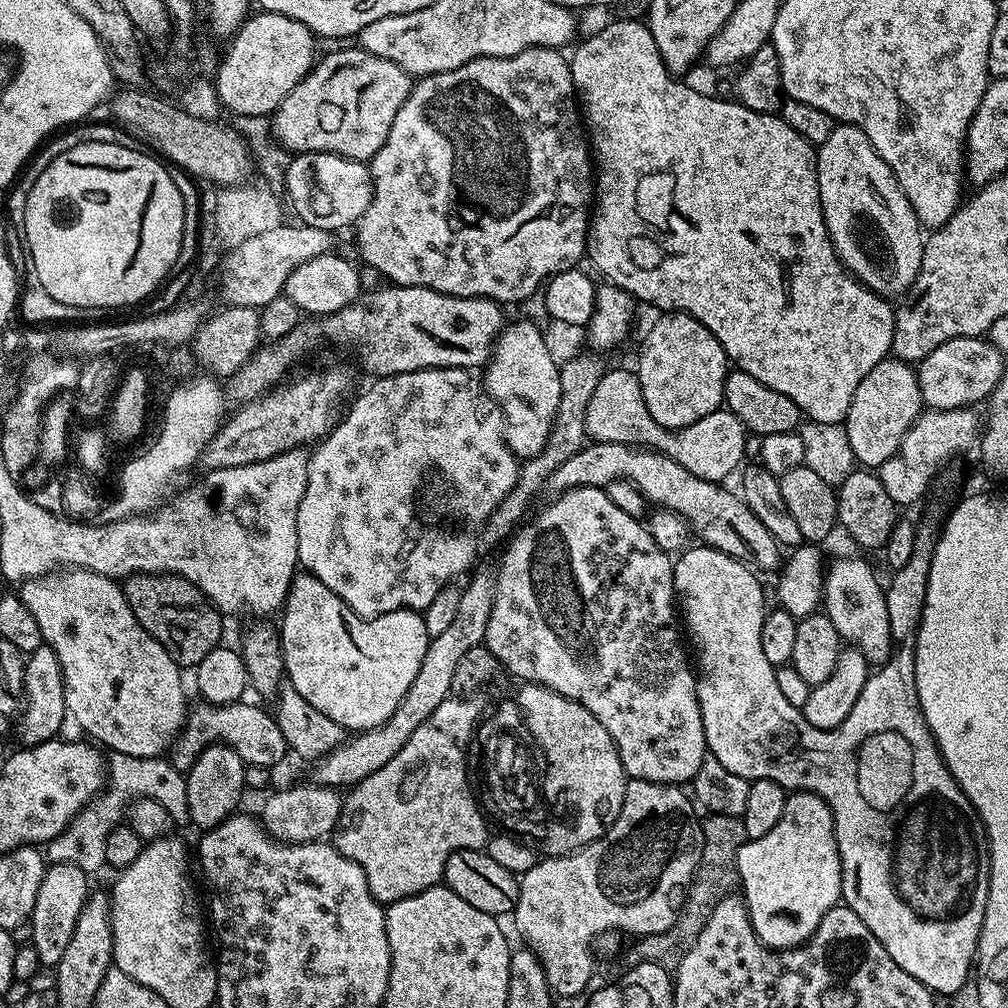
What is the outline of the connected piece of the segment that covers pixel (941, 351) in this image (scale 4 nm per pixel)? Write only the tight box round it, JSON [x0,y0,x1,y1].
[916,336,1006,410]

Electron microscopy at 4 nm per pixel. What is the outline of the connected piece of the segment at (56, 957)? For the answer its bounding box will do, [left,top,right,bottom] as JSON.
[30,864,89,966]

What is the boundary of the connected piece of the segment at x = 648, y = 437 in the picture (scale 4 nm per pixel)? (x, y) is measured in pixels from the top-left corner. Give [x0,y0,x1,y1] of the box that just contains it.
[584,367,750,482]

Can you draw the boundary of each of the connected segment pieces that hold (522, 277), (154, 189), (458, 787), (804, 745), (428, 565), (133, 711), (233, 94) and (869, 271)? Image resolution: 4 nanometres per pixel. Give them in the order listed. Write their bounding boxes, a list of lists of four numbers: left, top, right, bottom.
[[354,48,594,306],[22,140,182,310],[330,698,490,906],[672,546,990,995],[298,368,520,620],[19,568,190,758],[214,10,317,116],[816,123,926,298]]

